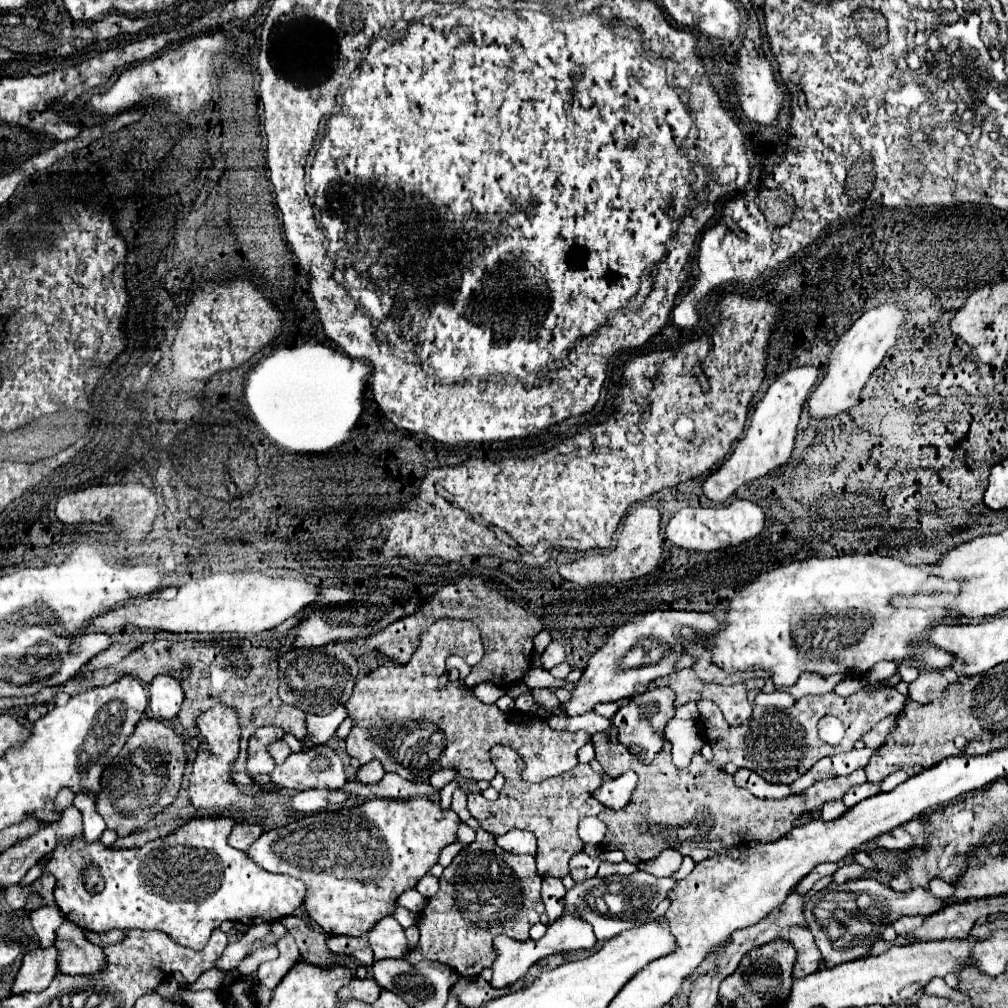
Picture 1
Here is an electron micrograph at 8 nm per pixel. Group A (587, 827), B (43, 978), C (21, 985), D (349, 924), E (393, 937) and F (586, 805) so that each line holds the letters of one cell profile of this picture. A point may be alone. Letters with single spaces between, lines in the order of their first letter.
A
B C
D
E
F

